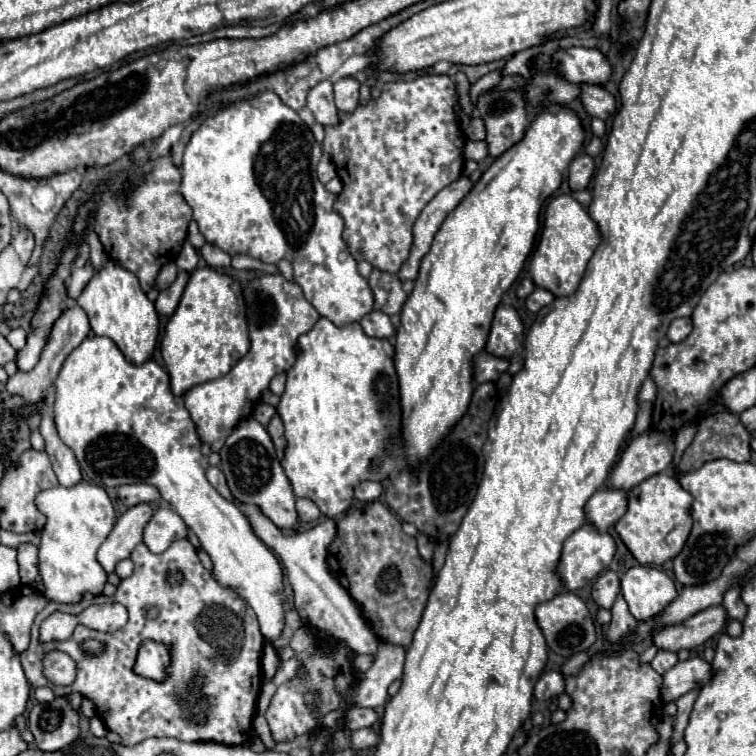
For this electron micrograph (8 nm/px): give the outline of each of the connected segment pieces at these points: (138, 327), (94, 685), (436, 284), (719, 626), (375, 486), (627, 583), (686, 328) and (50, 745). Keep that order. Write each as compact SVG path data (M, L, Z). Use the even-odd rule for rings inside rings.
M109 259L107 267L97 271L97 275L79 295L77 305L83 307L85 313L91 317L89 323L93 333L113 339L133 365L141 365L151 359L159 337L159 317L155 305L141 291L139 281L131 271L125 271L119 263L113 263Z
M177 539L165 553L151 553L143 543L139 543L131 559L135 563L135 571L131 577L121 579L117 585L117 593L113 597L97 595L93 601L81 601L77 605L59 605L59 603L47 603L47 607L37 615L33 627L31 627L31 645L25 653L21 653L21 665L25 671L25 677L33 687L51 687L55 695L69 695L69 693L81 693L83 697L89 697L95 701L97 715L105 723L109 731L119 733L123 745L135 745L141 743L147 737L173 737L179 741L215 741L223 745L245 745L247 741L253 741L253 719L257 713L257 699L263 685L263 673L261 673L261 655L265 647L265 639L259 631L257 617L253 615L253 609L247 607L243 599L233 589L221 587L211 573L201 565L195 547L189 543L189 539ZM167 571L181 571L185 581L179 587L171 587L165 581ZM105 601L117 601L127 607L129 621L125 627L121 627L115 633L101 633L87 629L83 625L77 625L71 639L67 641L39 641L39 625L55 611L79 615L85 607L91 603L105 603ZM155 607L157 617L147 617L147 611ZM87 639L101 641L103 649L99 653L83 651L83 643ZM145 641L155 641L169 647L169 665L165 667L165 681L145 679L135 673L135 661L139 647ZM61 649L69 653L77 663L77 679L69 687L57 687L49 683L41 673L41 657L45 651Z
M571 109L559 113L543 111L527 129L521 143L513 145L505 155L499 155L481 175L469 195L447 215L435 233L429 253L421 261L415 287L401 311L401 325L395 341L395 369L399 375L405 453L411 467L417 467L429 451L443 439L445 431L461 419L473 395L473 355L483 351L491 329L493 313L503 293L519 277L523 265L533 252L539 234L539 215L543 203L559 189L563 173L557 163L571 163L583 145L583 127Z
M717 605L695 613L683 623L665 625L657 629L651 635L651 641L657 649L673 651L673 653L681 649L695 649L703 645L707 639L711 639L713 635L721 633L725 623L727 623L727 613L721 605Z
M365 481L365 483L361 483L361 485L357 487L355 497L357 497L359 501L363 501L363 503L373 503L373 501L375 501L381 493L383 493L381 483L375 483L375 481Z
M635 565L621 577L621 591L637 621L649 621L677 597L675 583L657 567Z
M679 317L679 319L675 319L675 321L669 325L667 337L669 337L671 343L679 343L679 341L683 341L691 331L693 331L691 319L689 319L689 317Z
M55 697L49 703L35 703L29 711L29 729L41 751L59 751L79 737L79 711L71 707L67 697Z

